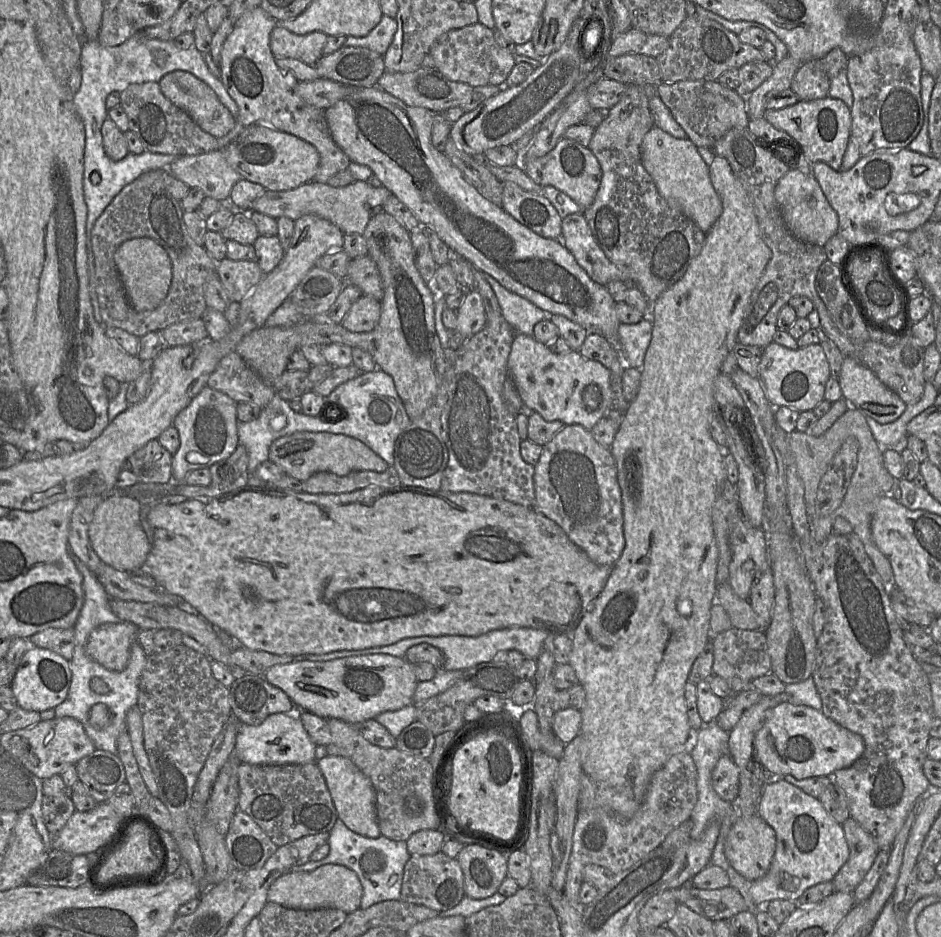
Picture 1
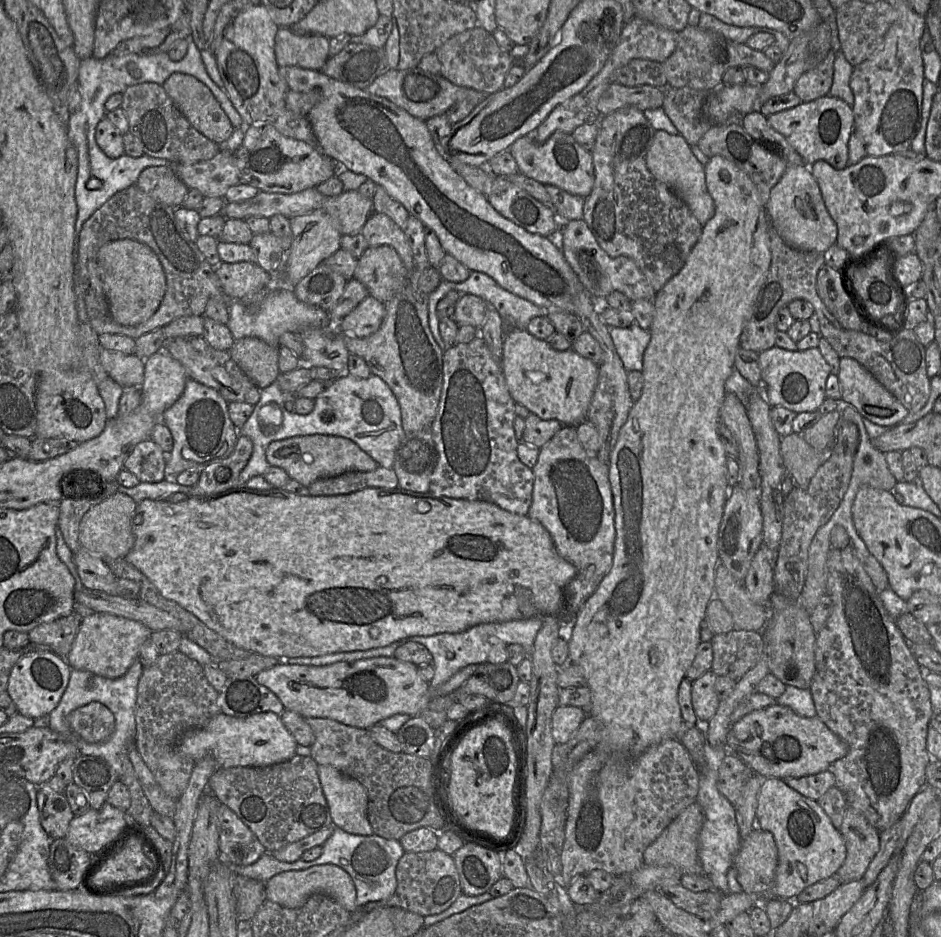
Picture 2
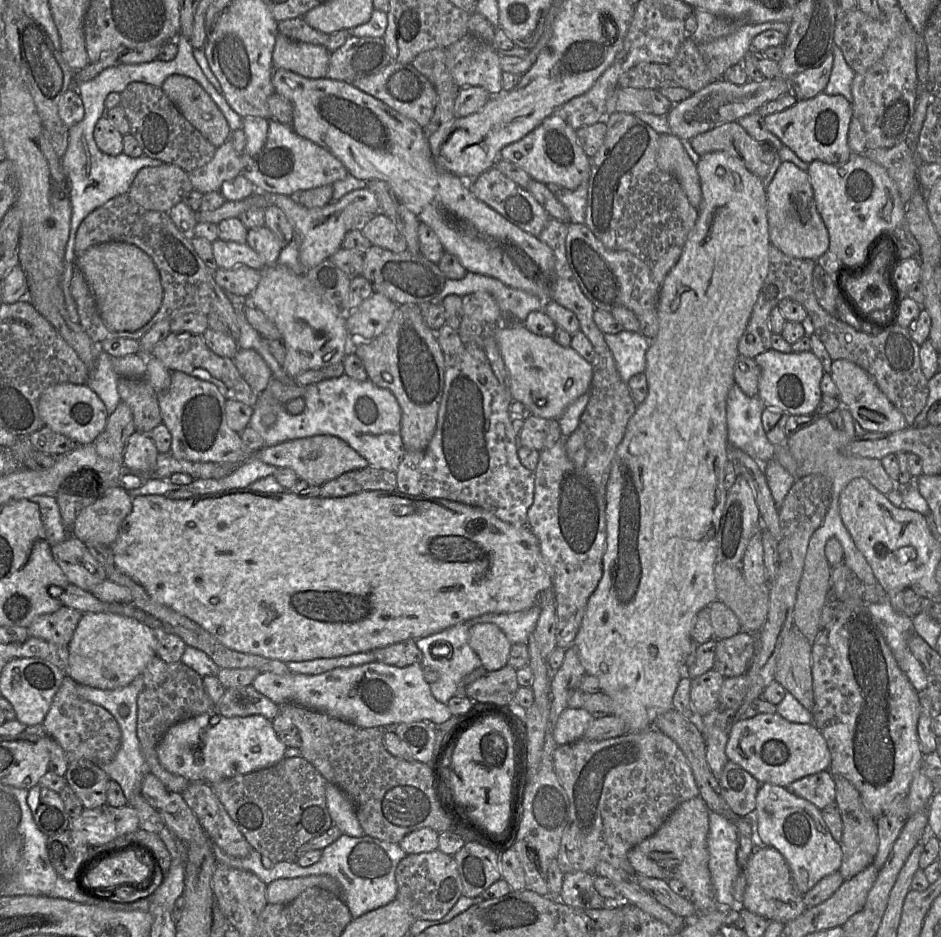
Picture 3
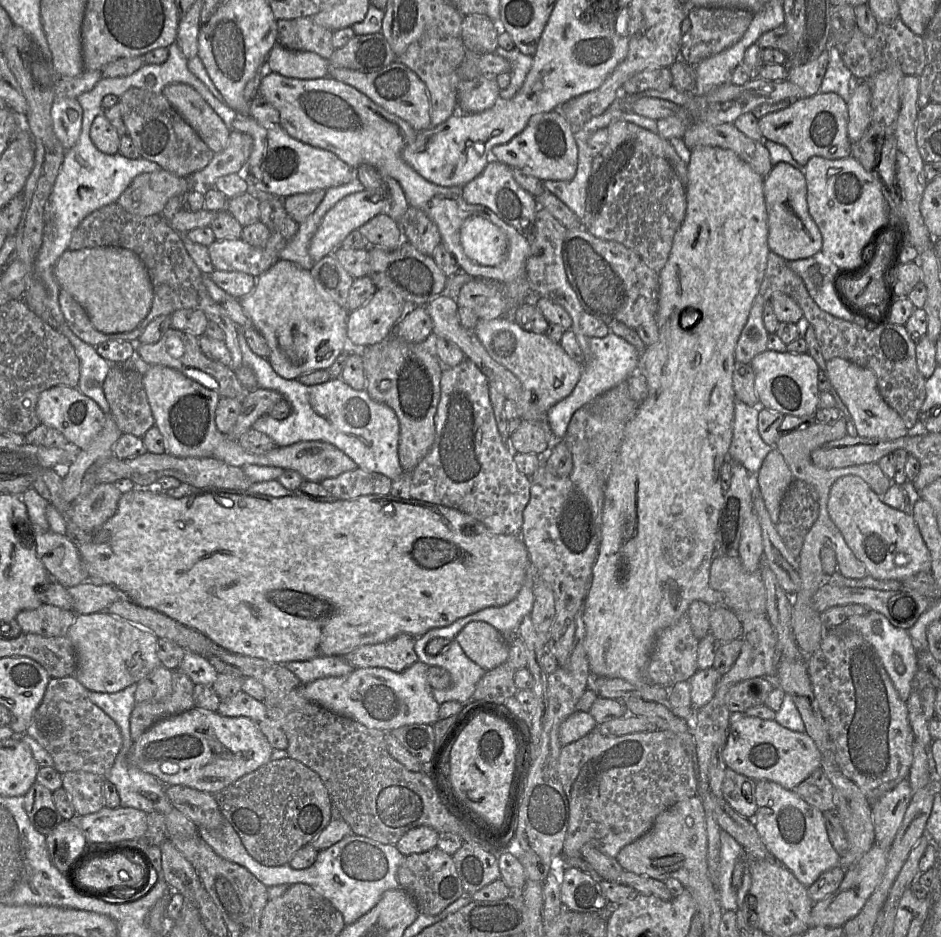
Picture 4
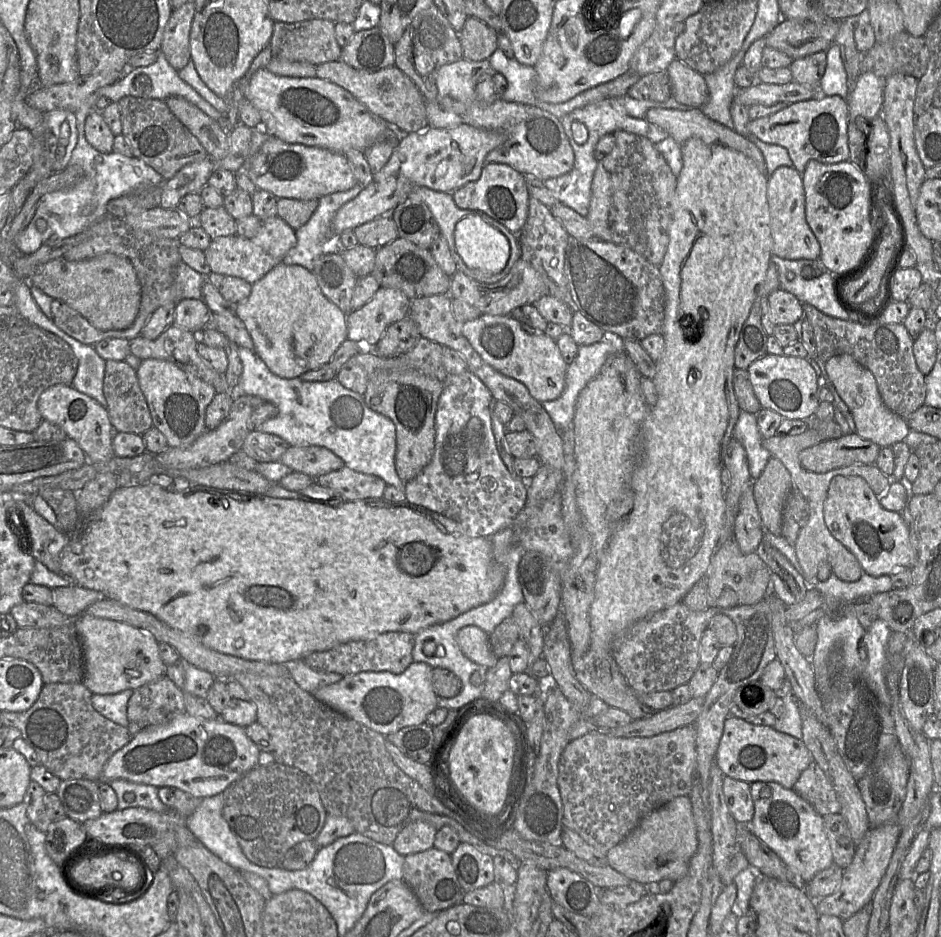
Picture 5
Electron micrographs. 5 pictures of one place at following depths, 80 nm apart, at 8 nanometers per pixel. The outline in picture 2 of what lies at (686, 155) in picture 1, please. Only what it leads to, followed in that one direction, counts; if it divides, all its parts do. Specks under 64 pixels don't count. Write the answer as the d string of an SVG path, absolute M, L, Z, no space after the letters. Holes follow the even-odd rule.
M664 130L655 131L653 142L646 154L646 166L658 181L669 187L688 206L702 226L714 216L715 205L707 190L704 166L680 134L671 135Z

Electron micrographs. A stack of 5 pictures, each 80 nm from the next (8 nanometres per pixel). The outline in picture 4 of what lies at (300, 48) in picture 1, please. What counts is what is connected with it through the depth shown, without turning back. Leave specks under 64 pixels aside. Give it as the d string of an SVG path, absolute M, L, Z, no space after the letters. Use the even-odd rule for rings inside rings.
M276 43L265 62L265 70L297 79L317 79L328 75L329 62L309 51L293 51Z

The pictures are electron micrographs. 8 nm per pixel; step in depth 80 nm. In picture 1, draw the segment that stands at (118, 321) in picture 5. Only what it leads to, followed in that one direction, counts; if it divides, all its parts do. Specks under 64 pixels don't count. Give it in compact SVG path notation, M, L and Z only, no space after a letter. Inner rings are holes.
M137 237L123 242L114 254L114 261L134 309L153 310L166 298L172 282L172 263L166 250L155 240Z

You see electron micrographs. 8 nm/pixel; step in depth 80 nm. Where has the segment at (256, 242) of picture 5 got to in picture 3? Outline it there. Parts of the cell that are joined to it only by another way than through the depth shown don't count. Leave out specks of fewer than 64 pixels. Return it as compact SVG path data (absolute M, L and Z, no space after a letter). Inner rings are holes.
M218 238L212 242L212 249L218 268L230 269L242 264L257 270L265 267L264 260L247 243Z

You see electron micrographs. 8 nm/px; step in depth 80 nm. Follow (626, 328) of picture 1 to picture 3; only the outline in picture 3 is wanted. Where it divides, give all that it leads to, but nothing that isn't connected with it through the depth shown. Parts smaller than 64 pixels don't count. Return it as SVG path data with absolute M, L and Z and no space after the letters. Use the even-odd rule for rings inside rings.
M622 330L616 334L604 334L610 348L617 371L624 382L636 374L643 373L646 367L646 351L650 340L640 332Z

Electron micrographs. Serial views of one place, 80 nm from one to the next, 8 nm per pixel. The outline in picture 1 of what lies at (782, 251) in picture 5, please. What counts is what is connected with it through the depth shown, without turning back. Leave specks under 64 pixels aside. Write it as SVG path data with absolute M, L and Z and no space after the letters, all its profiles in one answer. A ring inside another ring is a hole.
M791 170L779 180L774 190L787 229L797 239L824 247L827 241L838 232L838 216L825 197L818 181L812 173Z

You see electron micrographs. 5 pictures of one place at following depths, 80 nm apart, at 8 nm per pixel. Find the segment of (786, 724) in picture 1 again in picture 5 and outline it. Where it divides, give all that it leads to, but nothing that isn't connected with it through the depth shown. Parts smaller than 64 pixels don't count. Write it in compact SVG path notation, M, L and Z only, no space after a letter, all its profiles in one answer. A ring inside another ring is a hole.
M734 715L725 721L715 758L725 776L749 783L773 781L787 789L793 789L801 773L815 761L802 739L779 732L771 726L755 725Z

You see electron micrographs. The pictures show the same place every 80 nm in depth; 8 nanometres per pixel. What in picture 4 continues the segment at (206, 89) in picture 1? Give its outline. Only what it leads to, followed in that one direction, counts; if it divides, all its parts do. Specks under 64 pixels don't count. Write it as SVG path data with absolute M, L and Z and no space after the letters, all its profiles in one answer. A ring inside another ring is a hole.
M171 83L162 93L214 153L226 147L231 130L193 87L185 83Z

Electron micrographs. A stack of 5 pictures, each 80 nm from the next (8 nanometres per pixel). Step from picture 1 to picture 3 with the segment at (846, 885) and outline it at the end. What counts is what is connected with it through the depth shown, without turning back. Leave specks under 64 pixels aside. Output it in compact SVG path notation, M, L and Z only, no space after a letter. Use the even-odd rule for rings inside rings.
M833 775L836 785L835 803L843 823L841 848L842 862L839 873L849 880L873 863L878 848L877 826L875 819L865 809L858 790L847 779Z

